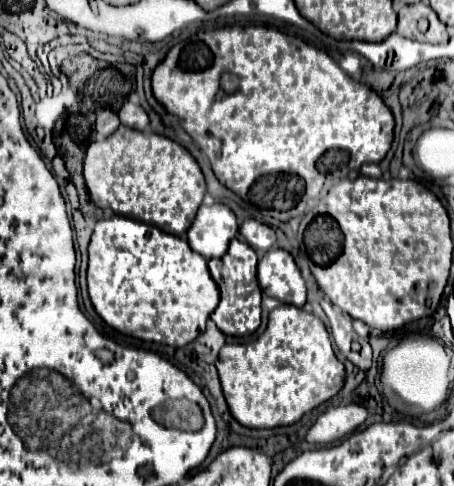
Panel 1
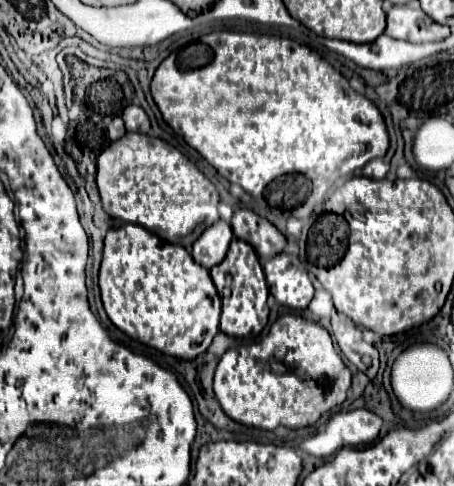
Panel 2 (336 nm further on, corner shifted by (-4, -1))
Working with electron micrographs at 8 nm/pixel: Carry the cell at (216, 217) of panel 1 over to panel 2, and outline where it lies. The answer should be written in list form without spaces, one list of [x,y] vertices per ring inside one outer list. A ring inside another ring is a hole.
[[[216,221],[214,225],[210,225],[192,245],[192,257],[196,263],[204,265],[206,269],[218,265],[228,251],[230,241],[234,239],[232,227],[226,221]]]

